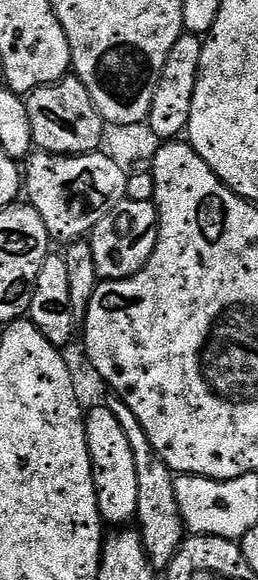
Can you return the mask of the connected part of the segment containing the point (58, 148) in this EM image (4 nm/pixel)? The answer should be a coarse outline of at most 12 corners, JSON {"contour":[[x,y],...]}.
{"contour":[[85,83],[26,98],[35,149],[79,157],[105,141]]}

